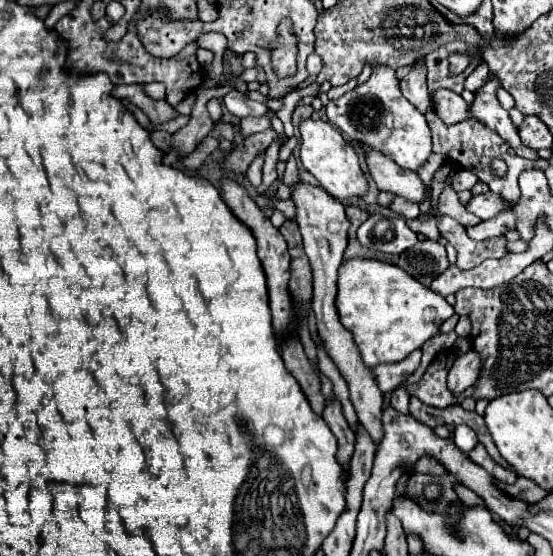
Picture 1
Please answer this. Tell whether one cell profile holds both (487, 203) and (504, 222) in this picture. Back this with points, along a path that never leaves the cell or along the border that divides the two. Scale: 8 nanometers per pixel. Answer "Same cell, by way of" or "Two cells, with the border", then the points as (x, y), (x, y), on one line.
Two cells, with the border (481, 221), (497, 216), (506, 207), (506, 204)

